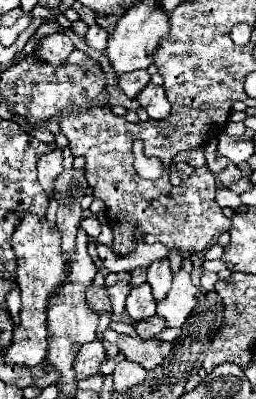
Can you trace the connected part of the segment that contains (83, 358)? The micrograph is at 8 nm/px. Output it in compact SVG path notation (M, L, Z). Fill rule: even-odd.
M99 339L85 345L79 351L77 361L75 361L77 379L87 379L87 377L99 375L99 367L105 363L105 359L107 359L107 353L105 353L105 347L103 347L103 343Z

